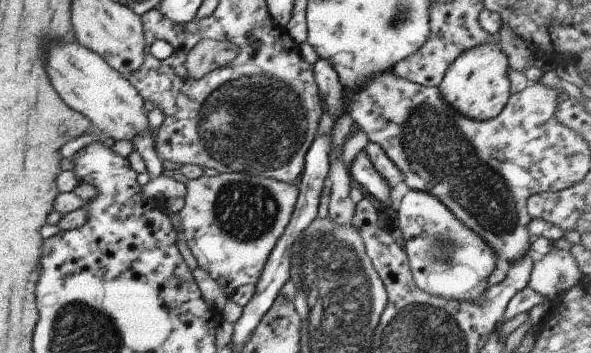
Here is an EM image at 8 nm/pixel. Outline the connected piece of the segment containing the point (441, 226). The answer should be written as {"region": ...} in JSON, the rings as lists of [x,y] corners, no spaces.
{"region":[[[408,189],[395,211],[396,226],[404,240],[403,250],[407,256],[410,274],[420,290],[455,301],[471,301],[485,291],[485,281],[495,268],[496,258],[491,248],[475,232],[466,228],[440,200],[427,192]]]}

